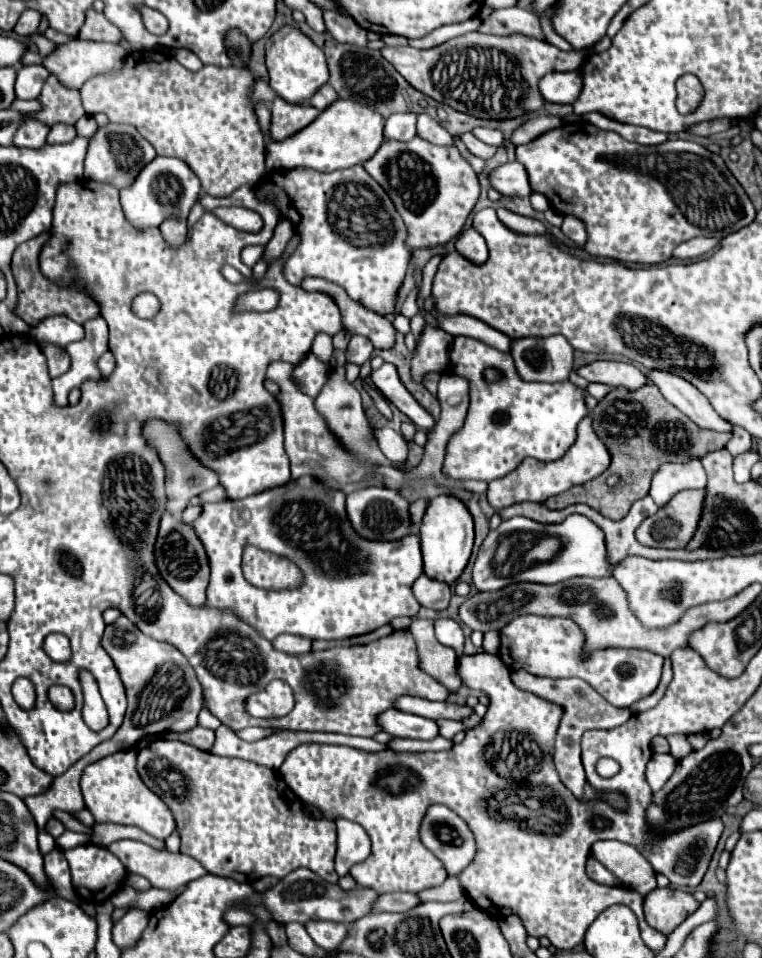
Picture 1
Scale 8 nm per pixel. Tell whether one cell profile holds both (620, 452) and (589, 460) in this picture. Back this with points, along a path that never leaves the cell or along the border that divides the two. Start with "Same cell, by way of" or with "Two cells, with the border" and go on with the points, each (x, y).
Two cells, with the border (578, 486), (600, 476), (611, 463), (609, 451), (594, 431)

